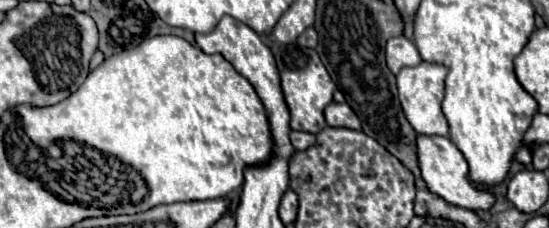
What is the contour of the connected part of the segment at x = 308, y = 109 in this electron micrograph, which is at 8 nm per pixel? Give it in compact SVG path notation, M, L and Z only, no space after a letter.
M268 44L268 46L272 48L272 54L274 54L278 70L280 70L282 92L284 92L284 100L286 100L288 110L290 110L290 128L318 134L320 130L326 128L324 108L332 102L332 94L334 94L336 84L332 82L328 70L324 68L316 50L300 48L296 44L288 44L288 46Z

